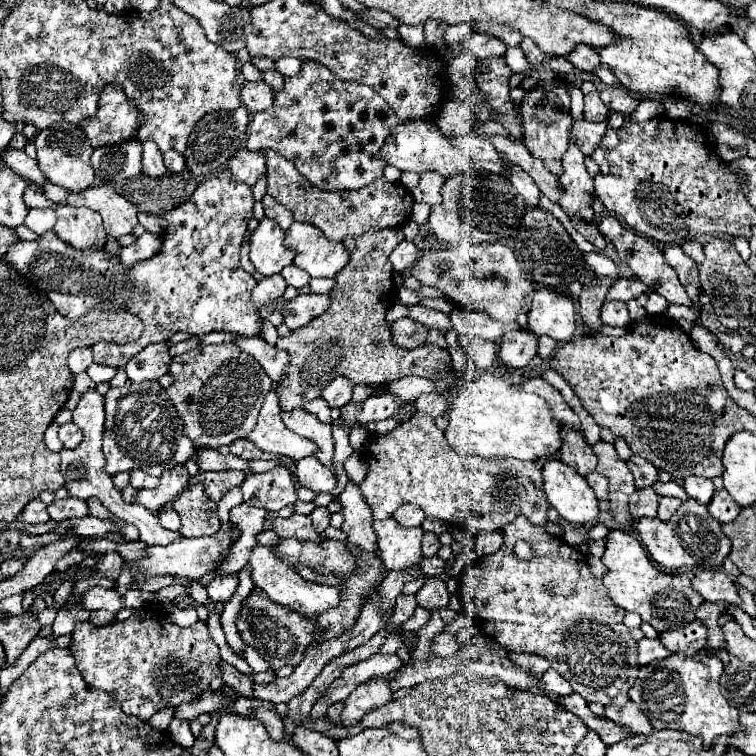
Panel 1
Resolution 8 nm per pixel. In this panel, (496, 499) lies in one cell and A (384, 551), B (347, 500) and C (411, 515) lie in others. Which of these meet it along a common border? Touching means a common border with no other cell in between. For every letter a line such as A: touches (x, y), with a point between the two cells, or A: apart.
A: touches (383, 519)
B: touches (366, 501)
C: touches (413, 504)

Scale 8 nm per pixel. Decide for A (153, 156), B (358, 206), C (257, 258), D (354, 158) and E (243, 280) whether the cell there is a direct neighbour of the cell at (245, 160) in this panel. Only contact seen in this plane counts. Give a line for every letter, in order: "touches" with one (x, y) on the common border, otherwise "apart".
A: apart
B: touches (266, 166)
C: apart
D: touches (252, 150)
E: touches (236, 180)

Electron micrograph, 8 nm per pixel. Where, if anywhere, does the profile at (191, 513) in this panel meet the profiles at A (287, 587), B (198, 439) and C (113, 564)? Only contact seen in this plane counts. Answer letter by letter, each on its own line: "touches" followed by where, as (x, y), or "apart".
A: apart
B: apart
C: apart

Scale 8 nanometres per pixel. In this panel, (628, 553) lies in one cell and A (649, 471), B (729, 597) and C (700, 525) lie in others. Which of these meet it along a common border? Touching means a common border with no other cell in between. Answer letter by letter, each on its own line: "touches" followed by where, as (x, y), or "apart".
A: apart
B: touches (698, 593)
C: touches (648, 554)

